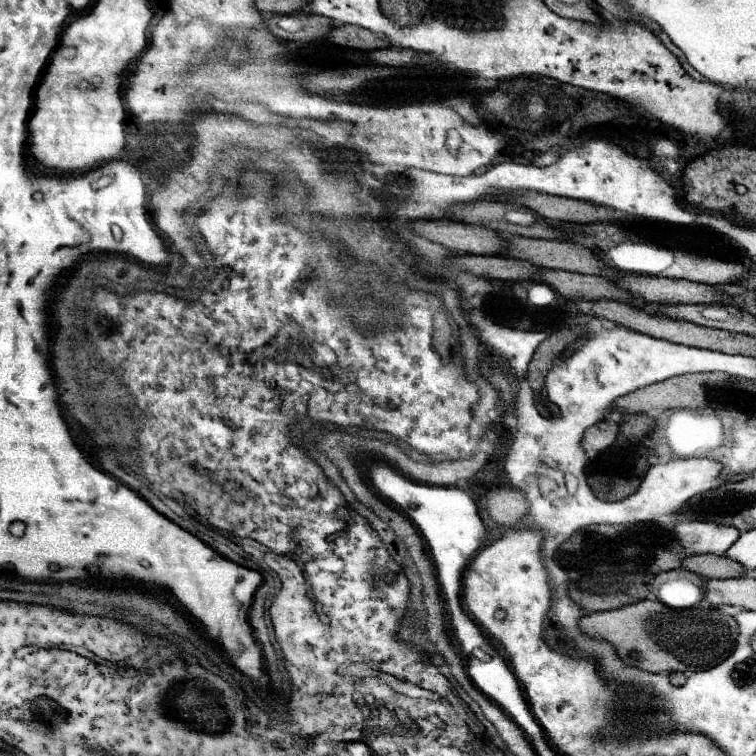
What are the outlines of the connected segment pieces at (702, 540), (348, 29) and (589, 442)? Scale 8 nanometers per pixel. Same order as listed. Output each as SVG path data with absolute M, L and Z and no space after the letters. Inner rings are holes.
M715 522L677 524L677 538L689 554L725 554L741 536L735 526L719 526Z
M339 26L329 34L329 40L341 46L359 48L359 50L379 50L379 48L391 46L385 36L375 36L373 32L359 26Z
M603 420L599 424L595 424L591 430L585 432L583 438L583 448L589 454L597 454L605 448L609 448L619 436L619 422L615 420Z

